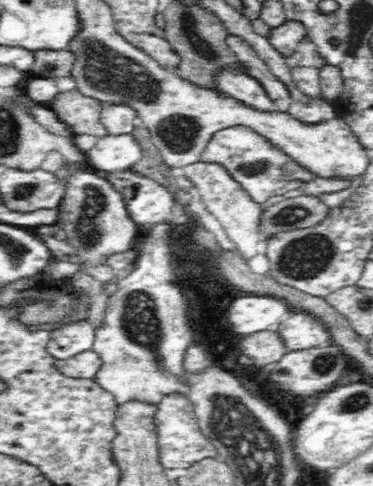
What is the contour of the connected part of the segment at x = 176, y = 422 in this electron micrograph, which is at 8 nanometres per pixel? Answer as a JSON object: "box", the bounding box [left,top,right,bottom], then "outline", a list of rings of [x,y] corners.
{"box":[151,394,220,469],"outline":[[[183,394],[168,396],[158,404],[151,424],[158,445],[159,464],[164,469],[186,469],[198,461],[220,457],[211,441],[202,434],[193,404]]]}

